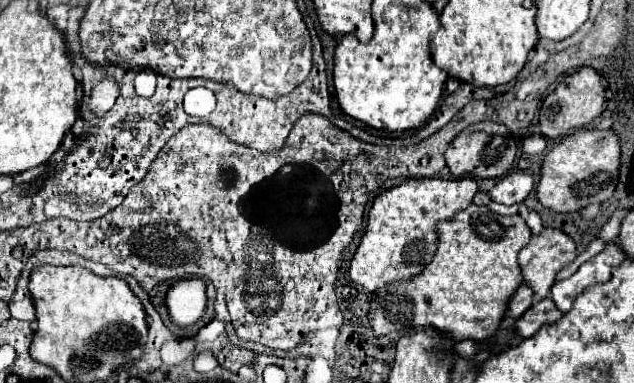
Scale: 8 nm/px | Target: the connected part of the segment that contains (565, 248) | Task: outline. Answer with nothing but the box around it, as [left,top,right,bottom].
[518,228,576,298]

